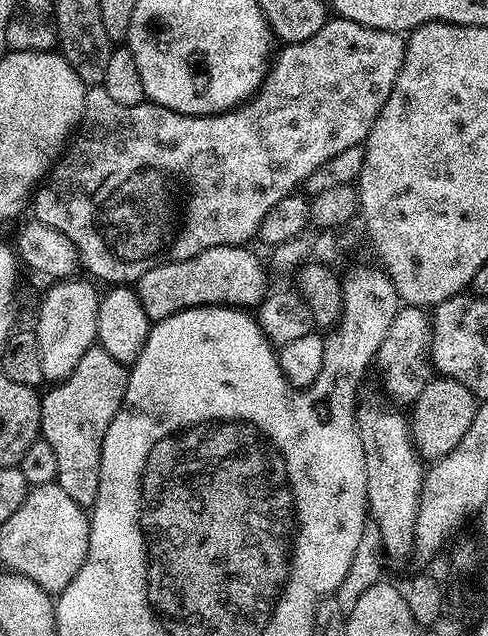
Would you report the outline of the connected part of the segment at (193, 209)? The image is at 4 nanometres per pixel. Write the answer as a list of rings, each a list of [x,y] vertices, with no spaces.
[[[335,16],[333,19],[327,19],[324,27],[320,27],[320,31],[312,35],[312,39],[295,45],[282,45],[279,50],[269,66],[262,88],[249,101],[227,109],[225,113],[214,113],[210,117],[184,115],[153,103],[124,107],[124,103],[116,103],[116,99],[112,99],[112,95],[108,95],[106,89],[87,88],[82,119],[68,148],[54,162],[54,167],[44,183],[39,184],[32,194],[32,209],[34,205],[32,217],[40,223],[47,224],[48,227],[55,228],[61,235],[66,235],[74,244],[81,268],[86,268],[91,273],[87,274],[99,282],[100,280],[110,281],[106,283],[134,283],[144,275],[144,271],[152,271],[152,267],[157,265],[192,259],[212,247],[245,246],[250,243],[246,241],[253,242],[257,238],[264,218],[282,199],[291,196],[297,190],[294,189],[297,185],[298,188],[305,186],[306,180],[317,169],[324,167],[324,163],[340,155],[340,151],[365,142],[382,108],[388,103],[392,89],[396,87],[398,73],[402,70],[402,64],[405,63],[406,37],[401,33],[364,27],[360,23],[352,23],[348,19]]]

